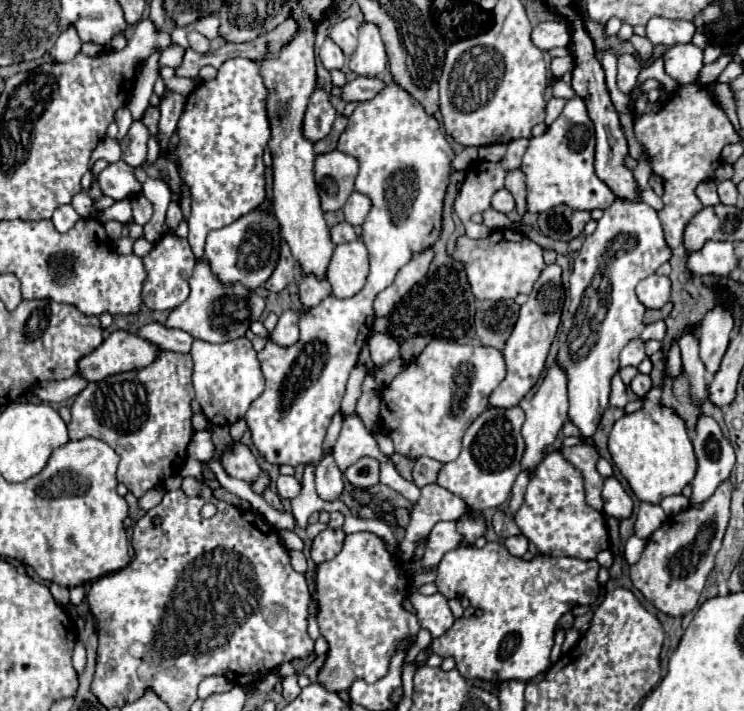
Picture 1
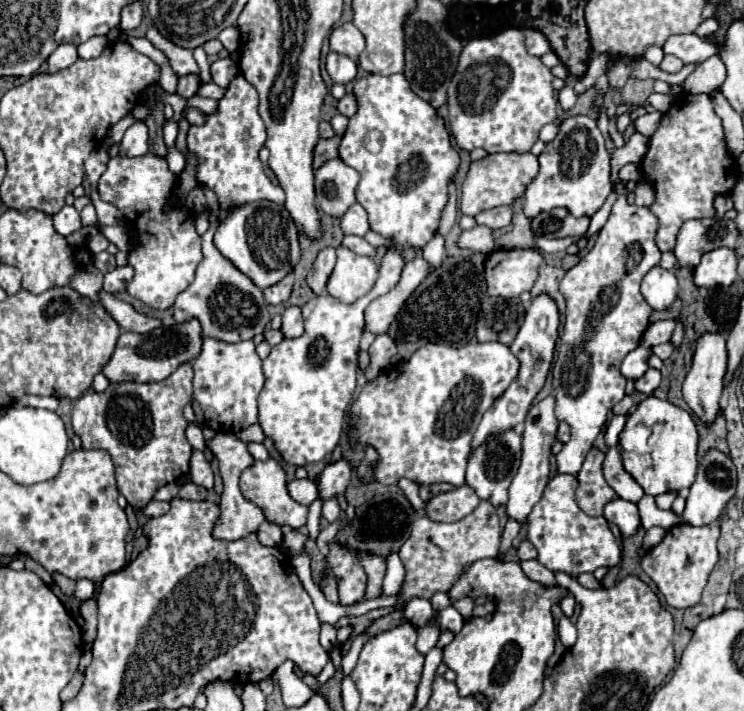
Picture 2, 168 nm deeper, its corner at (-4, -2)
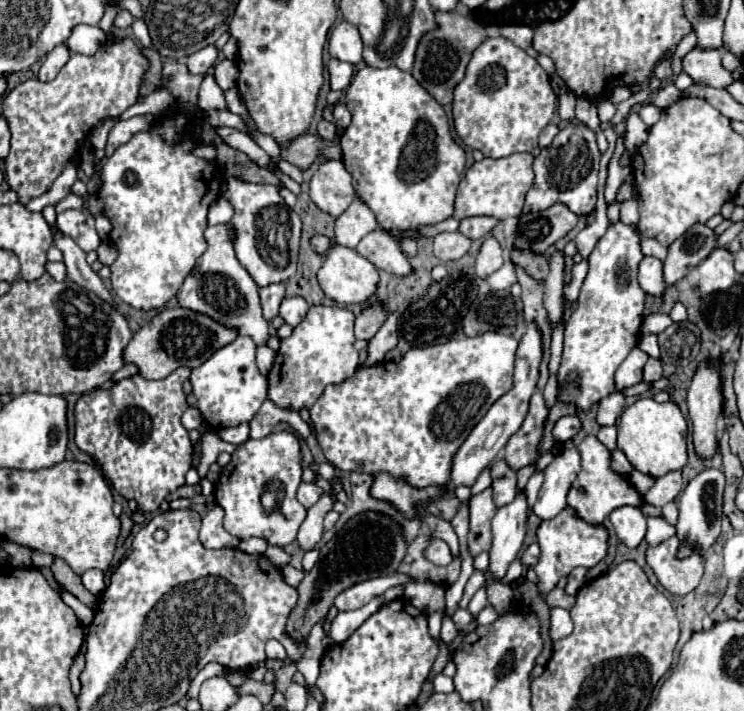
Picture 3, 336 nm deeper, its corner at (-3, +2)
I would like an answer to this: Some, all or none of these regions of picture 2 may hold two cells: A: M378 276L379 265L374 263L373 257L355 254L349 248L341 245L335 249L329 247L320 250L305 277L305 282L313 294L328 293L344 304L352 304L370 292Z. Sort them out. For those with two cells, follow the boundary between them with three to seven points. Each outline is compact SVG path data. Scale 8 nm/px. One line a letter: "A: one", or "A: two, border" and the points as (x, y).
A: two, border (335, 249), (336, 260), (327, 279), (327, 292)

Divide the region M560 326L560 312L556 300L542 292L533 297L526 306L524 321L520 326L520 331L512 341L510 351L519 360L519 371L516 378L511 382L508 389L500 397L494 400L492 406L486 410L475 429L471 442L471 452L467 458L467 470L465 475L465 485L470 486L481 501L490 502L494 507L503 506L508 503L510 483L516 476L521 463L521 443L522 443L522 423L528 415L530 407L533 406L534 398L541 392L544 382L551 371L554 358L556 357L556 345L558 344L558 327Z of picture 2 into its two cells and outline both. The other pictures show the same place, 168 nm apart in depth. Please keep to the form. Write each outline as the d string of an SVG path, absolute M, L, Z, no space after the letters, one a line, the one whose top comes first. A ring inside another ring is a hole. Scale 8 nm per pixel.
M542 292L533 297L526 306L524 321L520 326L520 331L512 341L510 351L519 360L519 371L516 378L511 382L508 389L500 397L494 400L492 406L486 410L475 429L471 447L480 446L490 436L498 434L500 431L509 430L522 426L528 415L530 407L533 406L534 398L541 392L544 382L551 371L554 358L556 357L556 345L558 344L558 327L560 326L560 312L556 300Z
M522 426L500 431L498 434L490 436L480 446L473 447L467 458L467 470L465 475L465 485L470 486L481 501L490 502L494 507L503 506L508 503L510 483L516 476L521 463L521 443Z

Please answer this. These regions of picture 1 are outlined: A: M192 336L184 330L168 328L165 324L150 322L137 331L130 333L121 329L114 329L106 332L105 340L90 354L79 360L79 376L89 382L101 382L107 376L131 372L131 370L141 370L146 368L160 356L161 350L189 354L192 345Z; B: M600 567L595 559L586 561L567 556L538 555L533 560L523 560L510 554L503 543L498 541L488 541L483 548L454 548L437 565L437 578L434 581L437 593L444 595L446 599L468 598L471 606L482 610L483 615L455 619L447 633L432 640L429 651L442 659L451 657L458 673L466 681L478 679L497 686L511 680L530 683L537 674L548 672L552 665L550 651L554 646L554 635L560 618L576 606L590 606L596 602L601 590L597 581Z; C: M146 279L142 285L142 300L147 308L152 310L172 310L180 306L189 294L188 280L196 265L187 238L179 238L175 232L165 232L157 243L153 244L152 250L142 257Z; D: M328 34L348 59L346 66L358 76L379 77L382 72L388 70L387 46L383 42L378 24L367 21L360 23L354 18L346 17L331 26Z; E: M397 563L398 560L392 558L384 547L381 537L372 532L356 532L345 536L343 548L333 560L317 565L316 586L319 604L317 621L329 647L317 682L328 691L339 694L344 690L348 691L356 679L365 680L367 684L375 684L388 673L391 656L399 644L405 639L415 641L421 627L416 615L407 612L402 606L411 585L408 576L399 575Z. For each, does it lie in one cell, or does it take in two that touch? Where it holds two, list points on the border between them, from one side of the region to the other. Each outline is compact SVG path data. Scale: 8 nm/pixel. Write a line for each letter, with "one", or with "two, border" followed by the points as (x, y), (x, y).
A: two, border (136, 334), (155, 343), (161, 349)
B: one
C: one
D: two, border (361, 23), (357, 32), (355, 49), (348, 59)
E: one

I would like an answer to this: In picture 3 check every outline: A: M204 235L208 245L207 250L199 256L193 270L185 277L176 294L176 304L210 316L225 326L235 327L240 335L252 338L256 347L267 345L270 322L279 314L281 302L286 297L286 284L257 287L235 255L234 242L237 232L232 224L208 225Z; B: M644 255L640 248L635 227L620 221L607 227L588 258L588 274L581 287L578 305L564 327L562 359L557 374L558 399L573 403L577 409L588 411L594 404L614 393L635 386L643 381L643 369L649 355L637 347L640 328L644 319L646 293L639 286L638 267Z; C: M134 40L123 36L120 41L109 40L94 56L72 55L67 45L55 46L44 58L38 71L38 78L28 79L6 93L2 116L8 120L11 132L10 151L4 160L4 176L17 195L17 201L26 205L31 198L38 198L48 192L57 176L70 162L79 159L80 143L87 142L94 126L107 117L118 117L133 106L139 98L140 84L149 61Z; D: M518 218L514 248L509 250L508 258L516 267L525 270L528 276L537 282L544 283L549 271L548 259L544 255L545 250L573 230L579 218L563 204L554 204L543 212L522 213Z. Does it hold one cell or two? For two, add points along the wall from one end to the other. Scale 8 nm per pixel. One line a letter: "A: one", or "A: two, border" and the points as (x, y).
A: two, border (260, 287), (258, 289), (258, 297), (261, 313), (269, 322)
B: two, border (636, 347), (620, 362), (614, 372), (613, 380), (616, 389)
C: two, border (71, 54), (55, 77), (48, 81), (37, 79)
D: two, border (513, 248), (529, 248), (533, 252), (543, 255)

